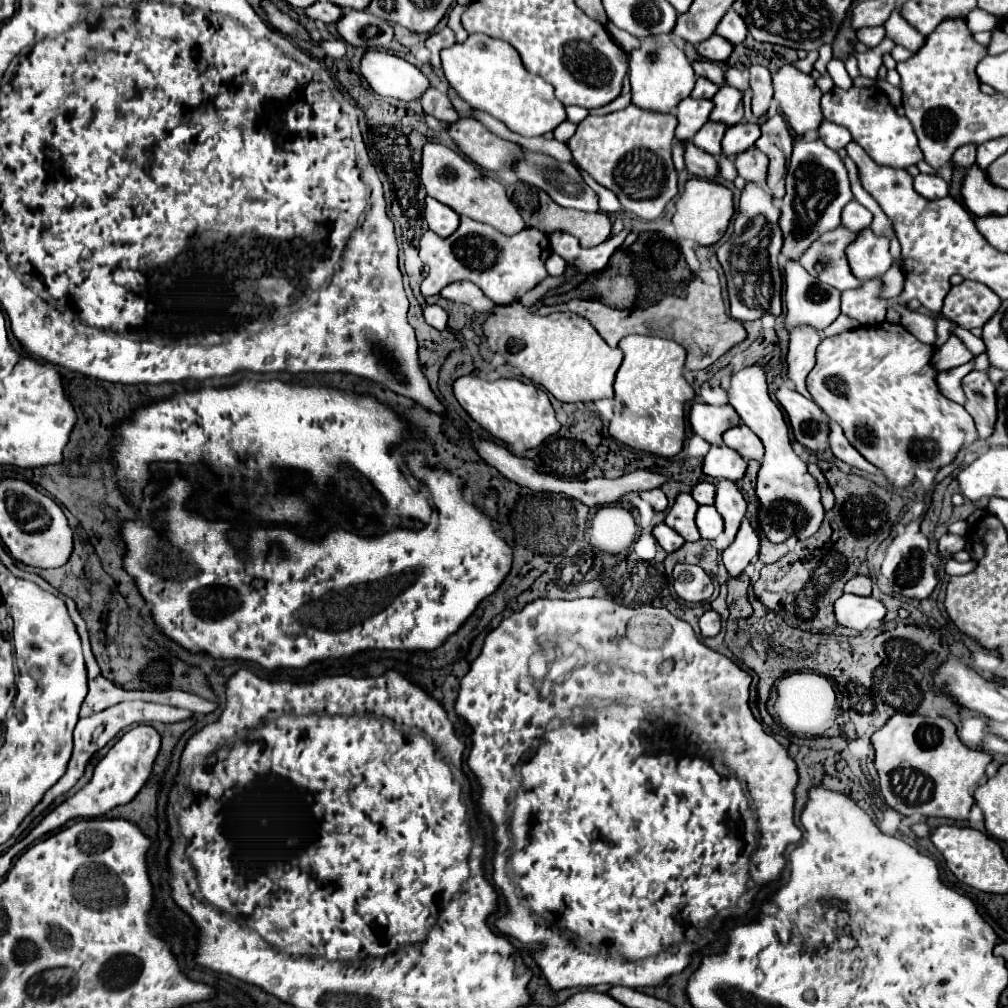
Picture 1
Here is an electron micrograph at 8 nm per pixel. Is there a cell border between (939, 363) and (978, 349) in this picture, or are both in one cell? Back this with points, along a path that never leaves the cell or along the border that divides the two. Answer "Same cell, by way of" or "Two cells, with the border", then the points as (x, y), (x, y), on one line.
Two cells, with the border (953, 332), (964, 342), (964, 345), (966, 345), (966, 347), (972, 352), (972, 355), (974, 355), (974, 357)

